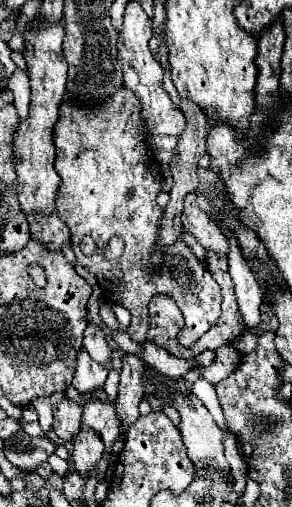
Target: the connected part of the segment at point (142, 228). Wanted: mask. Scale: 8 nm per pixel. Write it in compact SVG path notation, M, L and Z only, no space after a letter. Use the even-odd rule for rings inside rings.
M127 87L117 89L117 93L113 93L109 99L105 99L101 103L93 103L93 105L75 101L71 97L65 99L59 109L59 121L55 123L55 129L53 129L53 139L55 139L55 149L57 149L55 171L61 177L61 183L57 189L57 199L55 199L55 209L57 209L57 215L61 217L61 221L65 221L65 225L71 231L71 245L73 245L77 261L83 263L97 277L99 287L103 289L105 301L121 303L131 311L133 319L131 319L131 325L127 327L127 333L131 335L131 339L145 341L145 329L149 327L147 303L153 295L165 293L175 299L175 303L181 309L183 319L185 319L185 325L179 331L179 343L183 347L191 347L219 319L221 289L215 283L215 279L211 277L211 273L205 269L205 265L197 257L193 257L189 247L185 247L183 239L179 239L173 247L167 249L167 253L163 257L163 269L159 273L151 271L149 259L151 259L151 251L157 241L157 227L163 217L163 209L155 201L162 191L163 175L159 163L153 157L149 157L151 147L149 147L145 135L141 133L143 127L145 127L145 121L141 117L141 103L133 95L133 91L129 91ZM129 191L133 193L131 199L125 197ZM85 235L91 235L99 249L111 237L121 237L125 241L125 251L119 259L111 259L111 261L103 259L103 255L99 251L95 255L87 257L79 249L79 243Z

